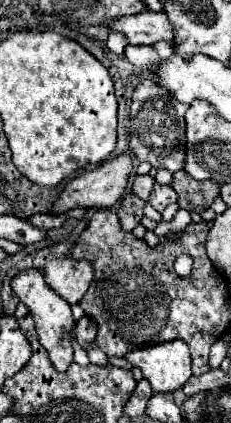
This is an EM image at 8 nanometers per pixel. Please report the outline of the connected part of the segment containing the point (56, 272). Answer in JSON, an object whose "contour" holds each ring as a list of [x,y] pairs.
{"contour":[[[55,259],[51,261],[43,271],[45,283],[69,305],[75,305],[81,301],[81,297],[87,293],[91,279],[93,279],[93,267],[89,261],[75,261],[75,259]]]}

